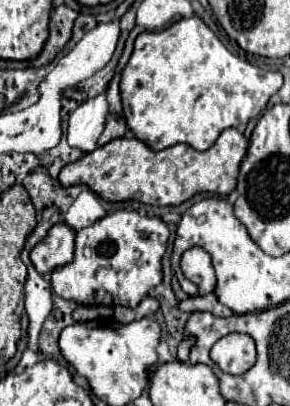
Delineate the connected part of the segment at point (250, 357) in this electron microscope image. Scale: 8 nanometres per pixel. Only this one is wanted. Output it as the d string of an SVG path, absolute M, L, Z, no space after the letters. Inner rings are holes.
M228 334L212 346L210 358L226 374L244 374L256 362L256 342L248 334Z

